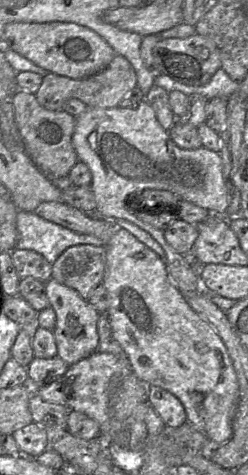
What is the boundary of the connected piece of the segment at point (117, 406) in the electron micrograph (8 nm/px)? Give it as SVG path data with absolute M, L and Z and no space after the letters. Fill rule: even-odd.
M96 351L72 364L64 375L70 410L79 411L96 420L101 427L101 439L110 446L128 448L129 418L136 407L147 402L147 385L133 372L130 364L122 363L111 353ZM111 382L118 382L118 391L111 391Z

